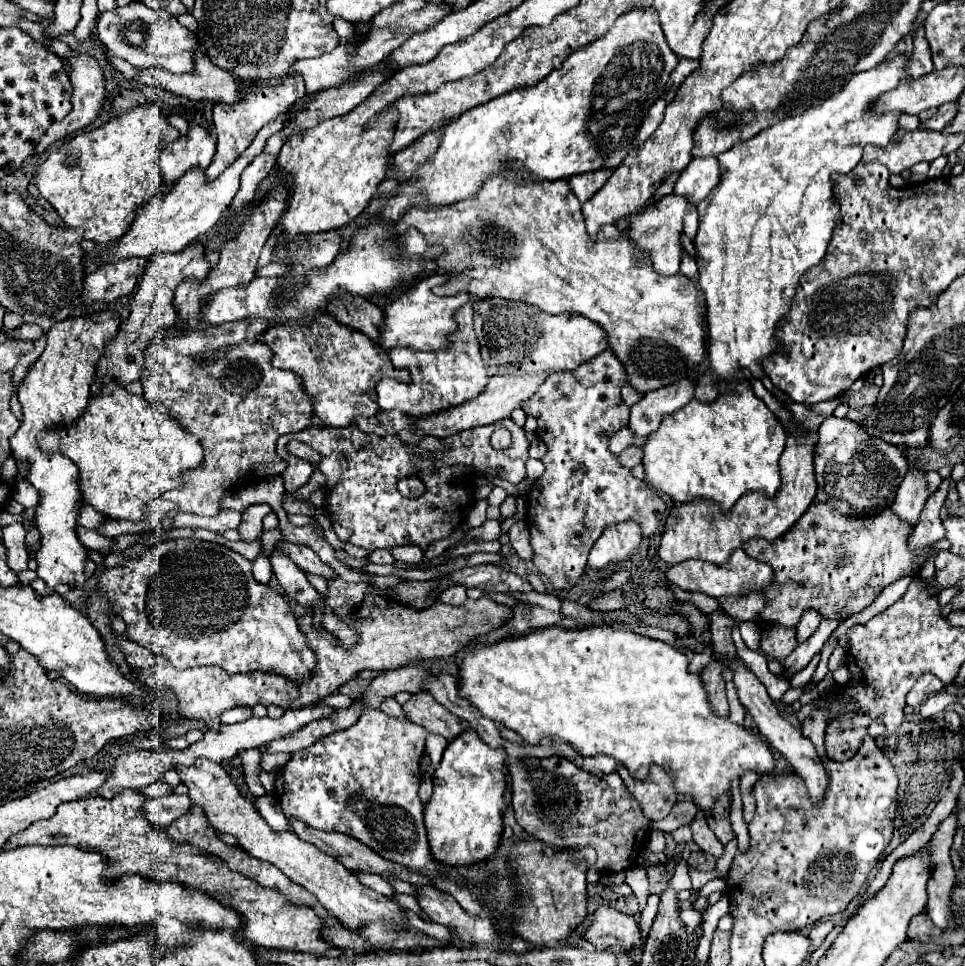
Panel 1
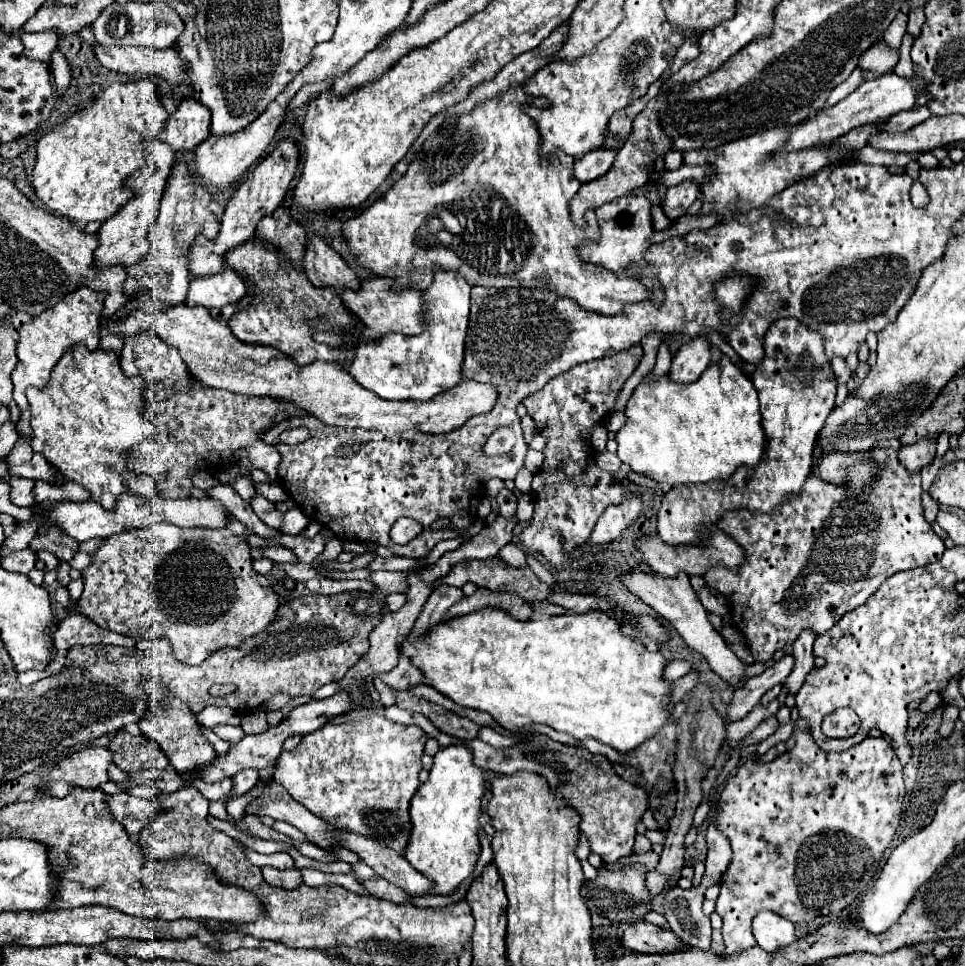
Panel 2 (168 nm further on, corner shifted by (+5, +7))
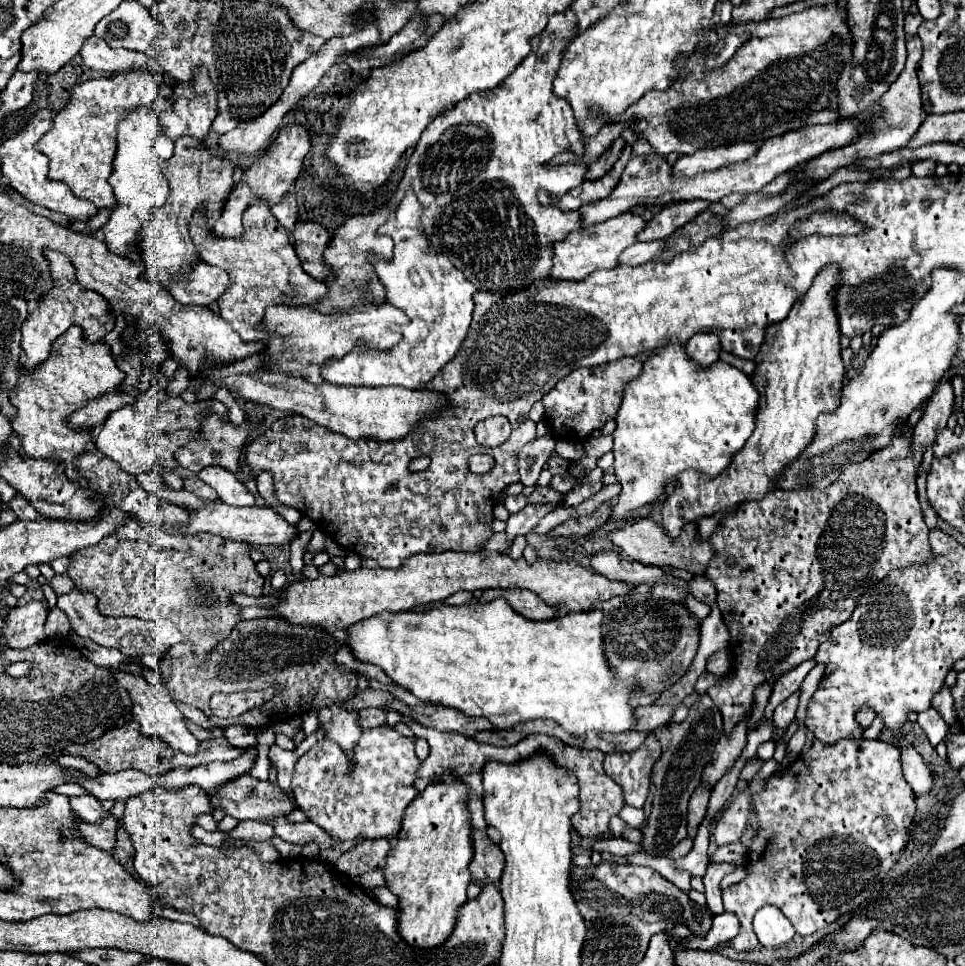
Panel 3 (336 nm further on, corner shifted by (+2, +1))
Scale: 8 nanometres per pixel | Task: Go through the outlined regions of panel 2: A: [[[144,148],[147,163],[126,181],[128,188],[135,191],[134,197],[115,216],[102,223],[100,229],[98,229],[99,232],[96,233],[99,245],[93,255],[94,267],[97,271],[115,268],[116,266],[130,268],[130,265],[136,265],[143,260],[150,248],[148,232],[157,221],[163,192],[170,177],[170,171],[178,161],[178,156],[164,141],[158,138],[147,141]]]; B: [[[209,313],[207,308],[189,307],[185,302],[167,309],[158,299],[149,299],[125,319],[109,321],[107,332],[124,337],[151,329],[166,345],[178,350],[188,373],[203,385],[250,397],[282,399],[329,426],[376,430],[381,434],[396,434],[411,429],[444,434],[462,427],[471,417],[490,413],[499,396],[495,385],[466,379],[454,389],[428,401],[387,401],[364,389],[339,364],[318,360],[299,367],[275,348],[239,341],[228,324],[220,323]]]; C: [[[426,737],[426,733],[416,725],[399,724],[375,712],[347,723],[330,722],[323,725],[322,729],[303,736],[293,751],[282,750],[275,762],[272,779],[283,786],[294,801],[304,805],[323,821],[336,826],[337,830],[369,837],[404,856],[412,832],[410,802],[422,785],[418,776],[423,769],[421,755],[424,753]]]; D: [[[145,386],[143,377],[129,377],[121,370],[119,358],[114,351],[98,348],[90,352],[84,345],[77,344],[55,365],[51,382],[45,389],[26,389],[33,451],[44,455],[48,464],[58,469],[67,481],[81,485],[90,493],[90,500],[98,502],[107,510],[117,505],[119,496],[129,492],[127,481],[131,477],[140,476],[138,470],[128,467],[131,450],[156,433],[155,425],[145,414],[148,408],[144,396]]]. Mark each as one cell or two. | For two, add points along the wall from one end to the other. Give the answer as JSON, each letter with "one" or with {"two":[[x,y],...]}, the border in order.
{"A":"one","B":"one","C":"one","D":"one"}

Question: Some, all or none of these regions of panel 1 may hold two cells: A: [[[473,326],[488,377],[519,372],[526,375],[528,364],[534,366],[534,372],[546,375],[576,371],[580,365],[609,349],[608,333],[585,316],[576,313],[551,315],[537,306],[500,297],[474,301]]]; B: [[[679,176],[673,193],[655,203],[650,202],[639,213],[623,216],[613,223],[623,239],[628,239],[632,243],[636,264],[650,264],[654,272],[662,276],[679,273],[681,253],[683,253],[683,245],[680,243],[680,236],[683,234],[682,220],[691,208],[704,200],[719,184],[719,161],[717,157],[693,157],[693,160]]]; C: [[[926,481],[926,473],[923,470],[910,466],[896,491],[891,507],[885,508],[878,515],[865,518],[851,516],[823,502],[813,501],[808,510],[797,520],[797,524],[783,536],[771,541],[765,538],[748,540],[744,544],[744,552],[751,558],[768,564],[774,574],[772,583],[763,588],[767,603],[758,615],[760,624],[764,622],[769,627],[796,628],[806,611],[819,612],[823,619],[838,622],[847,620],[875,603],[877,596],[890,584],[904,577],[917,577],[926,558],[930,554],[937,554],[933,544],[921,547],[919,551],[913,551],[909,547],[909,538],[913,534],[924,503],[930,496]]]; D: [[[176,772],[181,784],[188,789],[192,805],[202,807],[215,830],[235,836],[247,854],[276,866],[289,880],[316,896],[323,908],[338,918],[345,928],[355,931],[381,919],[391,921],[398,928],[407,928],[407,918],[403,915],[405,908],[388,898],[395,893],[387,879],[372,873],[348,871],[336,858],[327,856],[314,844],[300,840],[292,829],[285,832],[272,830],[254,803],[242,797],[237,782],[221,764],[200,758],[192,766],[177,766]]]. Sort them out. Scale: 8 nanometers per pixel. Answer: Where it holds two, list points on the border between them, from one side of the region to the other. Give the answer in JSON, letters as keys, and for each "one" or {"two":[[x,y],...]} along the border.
{"A":"one","B":{"two":[[673,193],[682,195],[694,205]]},"C":{"two":[[891,507],[899,517],[913,526]]},"D":{"two":[[351,871],[362,884],[387,897]]}}

